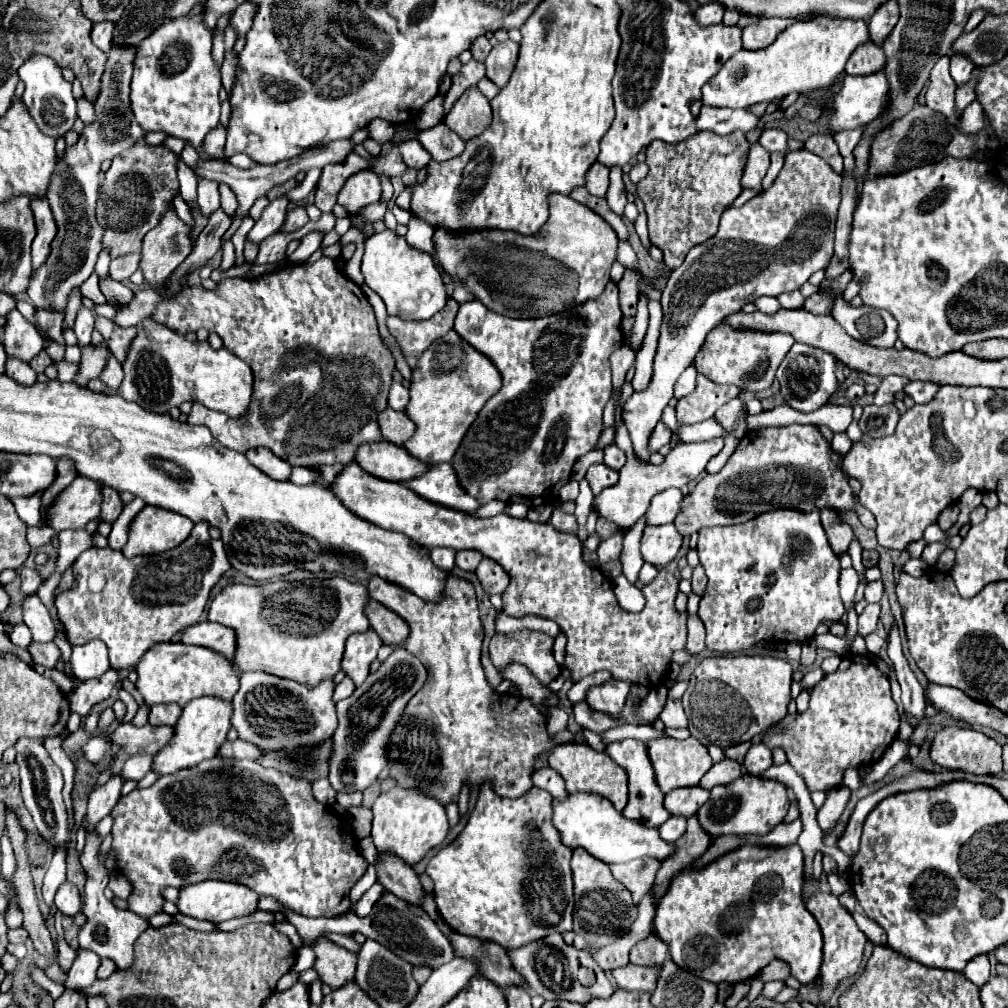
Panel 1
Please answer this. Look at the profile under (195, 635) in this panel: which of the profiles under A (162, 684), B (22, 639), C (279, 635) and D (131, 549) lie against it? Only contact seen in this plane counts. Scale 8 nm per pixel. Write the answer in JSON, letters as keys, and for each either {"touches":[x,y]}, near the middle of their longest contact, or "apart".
{"A":{"touches":[205,647]},"B":"apart","C":{"touches":[232,630]},"D":"apart"}

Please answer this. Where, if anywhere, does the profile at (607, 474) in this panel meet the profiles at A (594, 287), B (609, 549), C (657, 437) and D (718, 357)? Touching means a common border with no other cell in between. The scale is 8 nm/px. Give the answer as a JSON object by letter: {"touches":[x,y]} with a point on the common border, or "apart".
{"A":"apart","B":"apart","C":"apart","D":"apart"}

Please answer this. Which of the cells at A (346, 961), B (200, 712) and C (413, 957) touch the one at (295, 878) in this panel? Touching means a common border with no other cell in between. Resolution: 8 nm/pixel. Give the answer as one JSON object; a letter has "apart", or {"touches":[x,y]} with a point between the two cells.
{"A":"apart","B":{"touches":[187,767]},"C":{"touches":[329,917]}}

